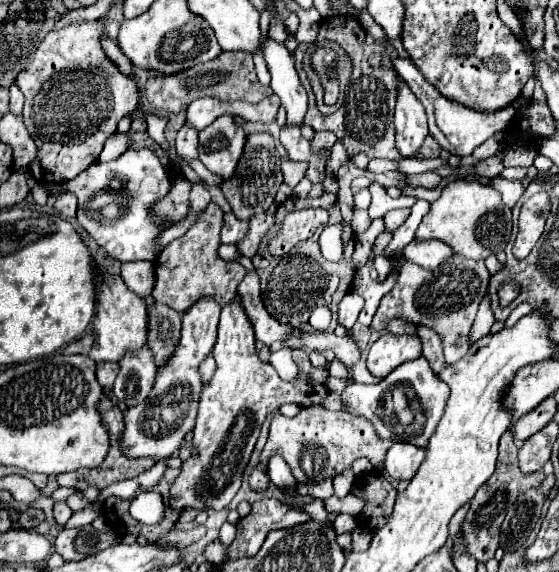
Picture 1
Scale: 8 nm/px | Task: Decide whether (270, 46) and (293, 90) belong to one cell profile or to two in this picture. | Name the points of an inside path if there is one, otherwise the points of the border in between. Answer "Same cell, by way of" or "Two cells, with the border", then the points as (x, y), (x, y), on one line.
Same cell, by way of (283, 68)

